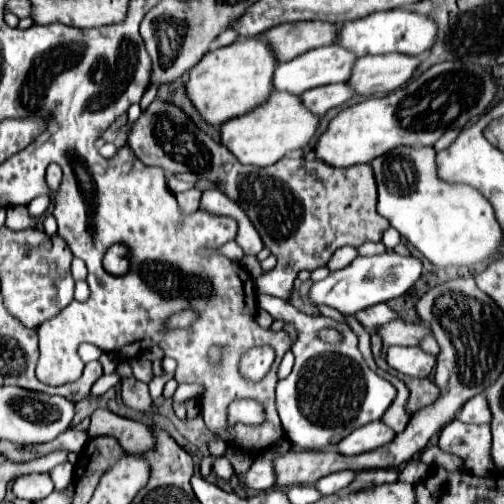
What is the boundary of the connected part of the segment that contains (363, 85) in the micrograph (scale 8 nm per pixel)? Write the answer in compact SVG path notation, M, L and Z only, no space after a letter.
M406 54L362 56L354 66L354 76L350 78L350 84L354 84L356 92L362 96L390 94L412 78L420 62L422 60L418 56Z

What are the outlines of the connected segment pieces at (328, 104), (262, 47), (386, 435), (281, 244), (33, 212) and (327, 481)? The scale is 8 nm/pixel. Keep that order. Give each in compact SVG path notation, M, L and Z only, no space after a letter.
M326 84L312 88L310 92L304 92L300 98L314 114L324 116L328 110L336 106L344 106L354 94L356 92L350 84Z
M264 36L234 42L230 46L208 52L192 70L186 84L188 96L208 124L220 126L236 116L244 116L264 104L274 92L274 70L278 66L274 50Z
M374 422L374 424L366 424L362 428L356 428L350 436L342 438L338 442L338 452L344 456L356 456L360 452L370 452L378 446L388 444L396 434L390 432L390 428L386 428L384 422Z
M156 98L142 116L130 126L126 134L126 146L134 152L134 156L146 166L160 166L166 172L194 172L206 180L220 184L224 194L246 208L250 220L254 220L256 230L262 236L266 248L278 256L278 264L262 274L256 280L258 294L270 294L282 300L290 300L294 280L300 270L316 270L326 266L332 254L342 246L362 246L364 242L380 242L382 232L390 226L386 218L382 218L376 210L376 180L370 164L354 164L348 168L336 168L322 160L308 162L304 158L282 158L272 166L244 166L228 152L228 148L218 146L204 130L192 124L192 118L172 102Z
M46 194L34 198L34 200L28 204L28 212L30 212L30 216L32 216L32 218L42 216L42 214L46 212L46 208L48 208L48 202L50 202L50 198L48 198Z
M348 470L348 472L334 472L334 474L328 474L328 476L320 478L320 480L314 484L314 488L316 488L322 496L332 496L332 494L336 494L338 490L346 488L348 484L352 484L354 478L356 478L356 472L350 472L350 470Z

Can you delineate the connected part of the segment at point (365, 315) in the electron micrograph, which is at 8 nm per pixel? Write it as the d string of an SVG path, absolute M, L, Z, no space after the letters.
M376 304L376 306L370 308L370 310L362 310L362 312L356 314L356 318L358 318L360 324L366 326L366 328L378 328L380 324L388 324L388 322L392 322L392 320L400 320L398 312L390 310L386 304Z

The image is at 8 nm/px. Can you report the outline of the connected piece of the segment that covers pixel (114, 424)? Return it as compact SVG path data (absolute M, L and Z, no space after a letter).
M96 410L92 414L88 436L114 436L130 454L148 452L154 448L154 436L146 424L121 417L110 410Z

